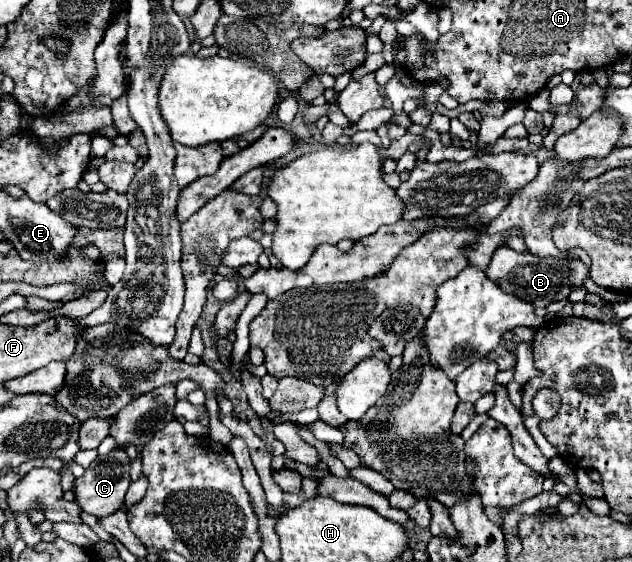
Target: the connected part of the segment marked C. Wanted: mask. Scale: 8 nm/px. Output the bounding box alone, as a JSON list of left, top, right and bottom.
[75,450,131,518]

